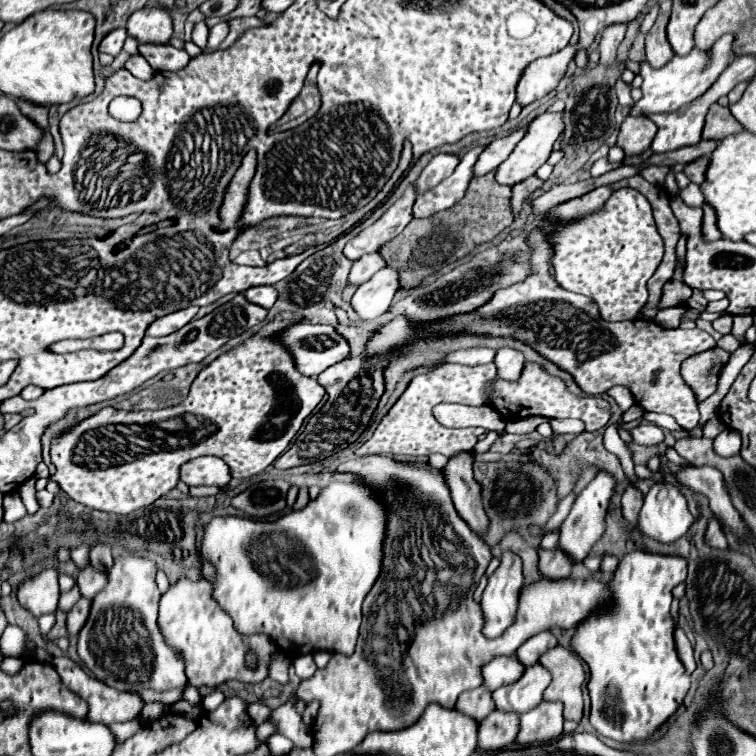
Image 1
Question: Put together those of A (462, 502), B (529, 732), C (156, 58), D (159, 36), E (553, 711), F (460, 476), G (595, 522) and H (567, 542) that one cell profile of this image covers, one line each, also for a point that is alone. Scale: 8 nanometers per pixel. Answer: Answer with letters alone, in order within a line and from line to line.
A F
B E
C
D
G H

